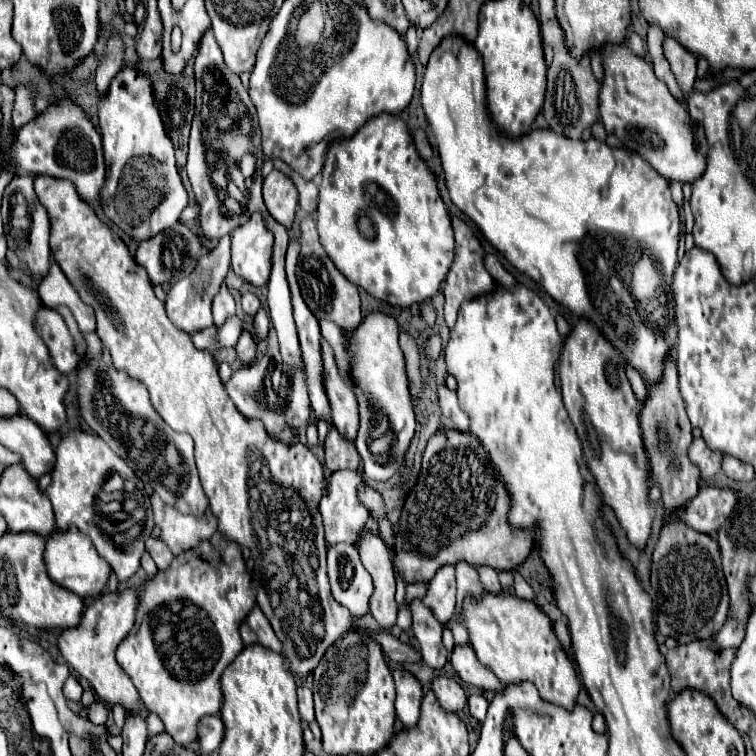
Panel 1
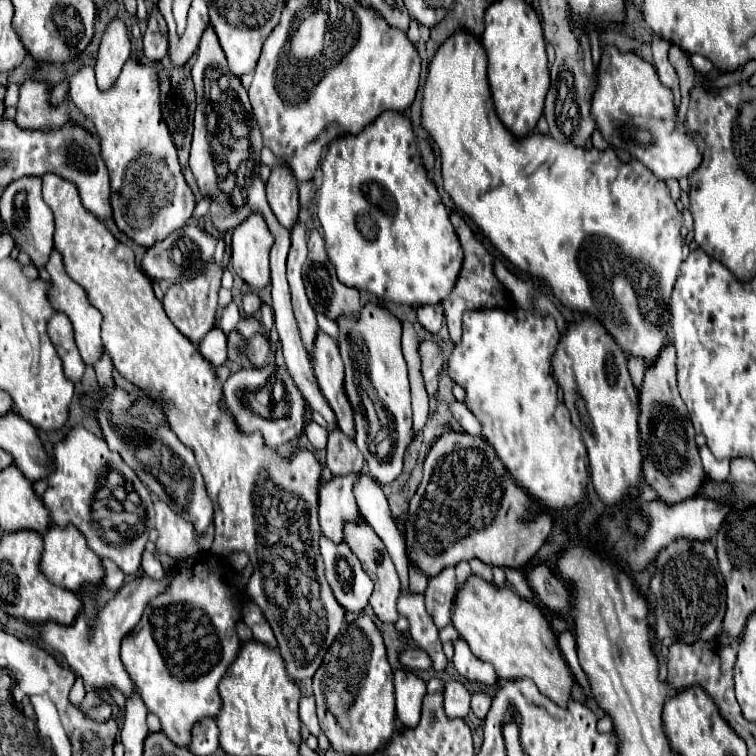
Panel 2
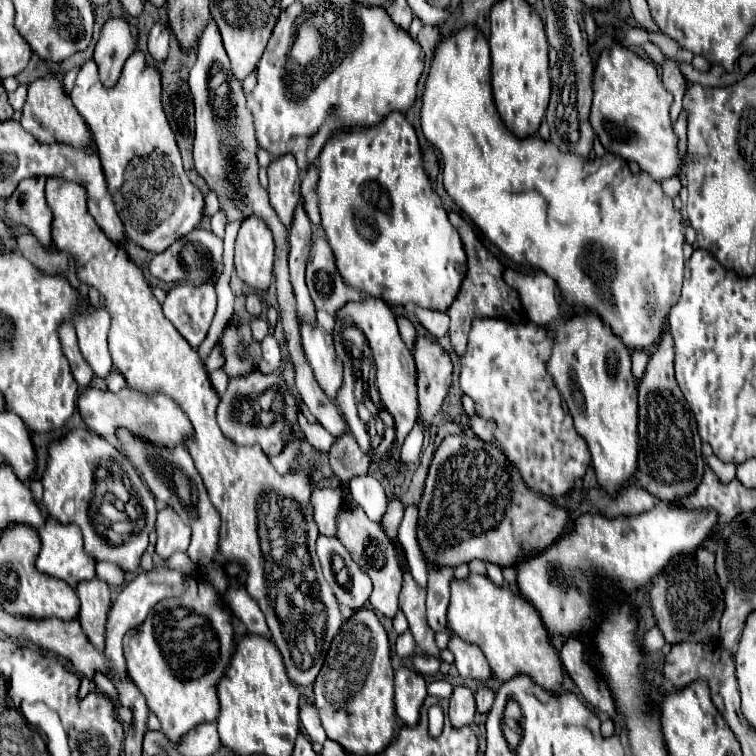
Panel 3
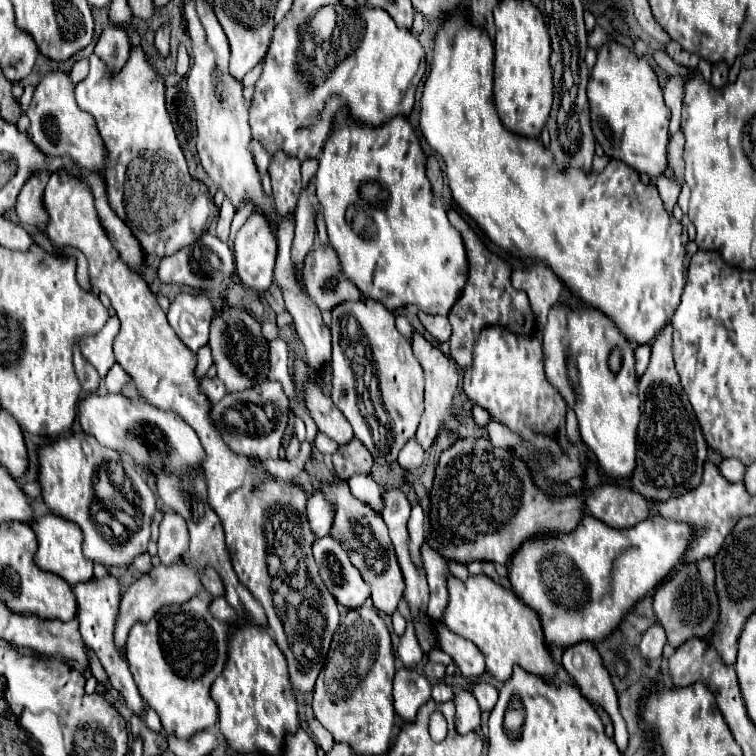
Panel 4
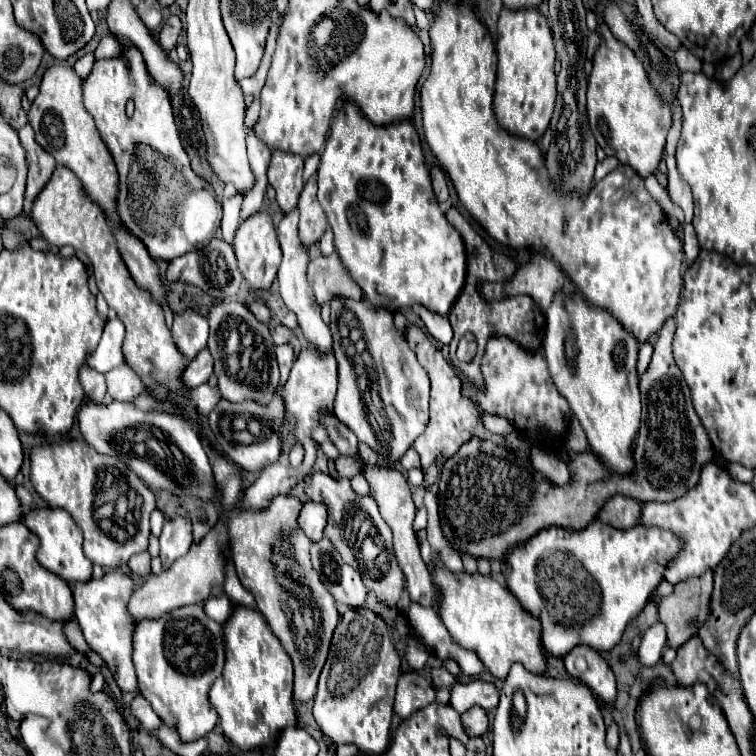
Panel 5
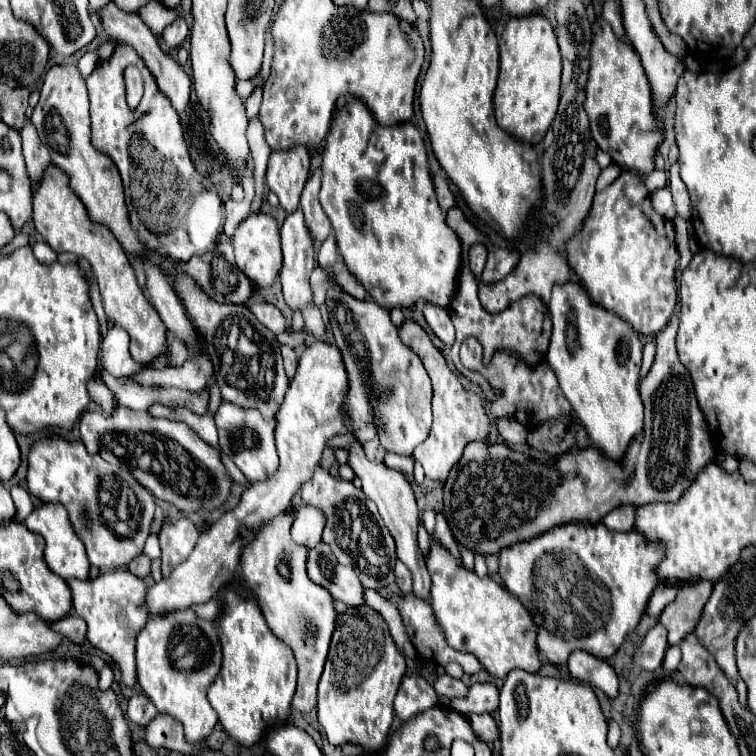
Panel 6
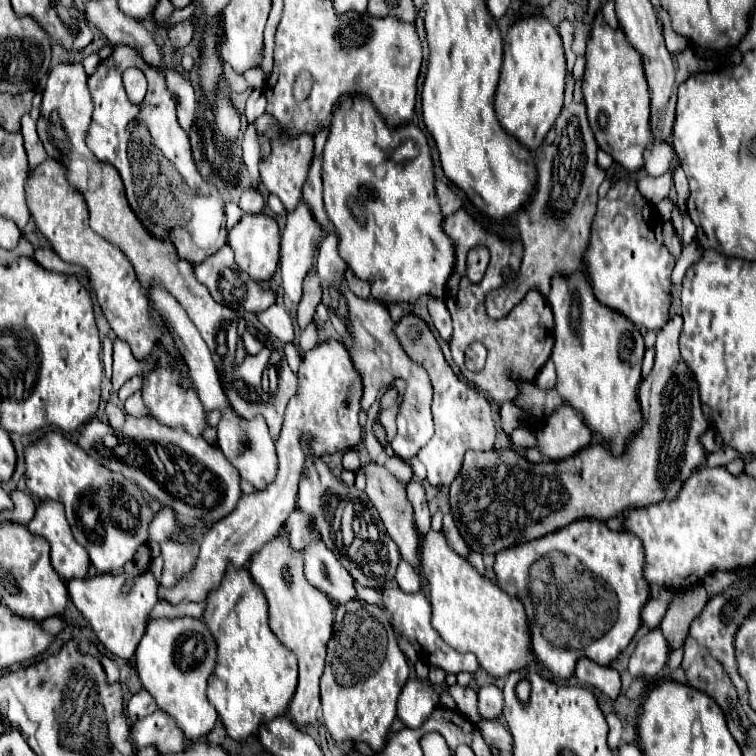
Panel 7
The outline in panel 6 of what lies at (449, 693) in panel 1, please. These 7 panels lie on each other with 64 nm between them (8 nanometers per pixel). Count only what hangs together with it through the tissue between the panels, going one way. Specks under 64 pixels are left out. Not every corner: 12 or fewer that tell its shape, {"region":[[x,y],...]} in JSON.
{"region":[[490,714],[466,716],[476,736],[496,746],[496,722]]}

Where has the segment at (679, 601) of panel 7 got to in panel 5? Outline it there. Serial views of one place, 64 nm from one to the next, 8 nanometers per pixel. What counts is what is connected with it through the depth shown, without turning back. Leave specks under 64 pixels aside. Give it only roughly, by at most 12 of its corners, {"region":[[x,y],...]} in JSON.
{"region":[[712,572],[678,582],[658,602],[680,648],[710,616]]}

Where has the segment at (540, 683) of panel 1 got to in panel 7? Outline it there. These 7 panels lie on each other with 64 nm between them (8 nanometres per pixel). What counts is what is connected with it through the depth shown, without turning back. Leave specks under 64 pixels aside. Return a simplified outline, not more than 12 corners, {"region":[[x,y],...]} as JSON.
{"region":[[438,532],[422,542],[432,626],[494,678],[528,668],[524,606]]}

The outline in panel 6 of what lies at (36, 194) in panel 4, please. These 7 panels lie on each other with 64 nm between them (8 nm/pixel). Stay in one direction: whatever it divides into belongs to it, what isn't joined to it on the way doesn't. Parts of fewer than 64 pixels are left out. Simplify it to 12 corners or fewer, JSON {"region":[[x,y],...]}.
{"region":[[30,122],[20,130],[32,192],[52,164]]}

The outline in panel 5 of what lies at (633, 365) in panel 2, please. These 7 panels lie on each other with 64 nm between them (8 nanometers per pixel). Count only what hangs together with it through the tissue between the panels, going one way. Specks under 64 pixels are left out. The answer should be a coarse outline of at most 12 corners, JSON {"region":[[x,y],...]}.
{"region":[[640,344],[638,374],[642,376],[650,364],[652,344]]}

